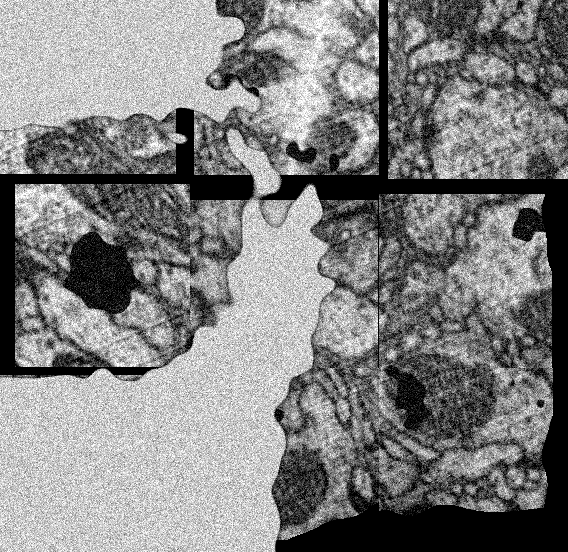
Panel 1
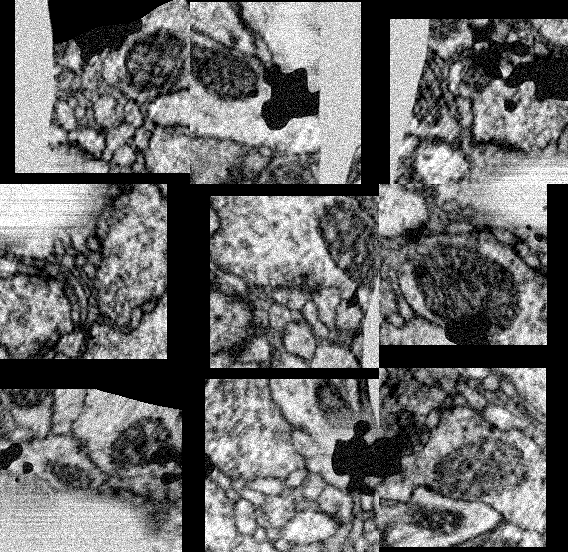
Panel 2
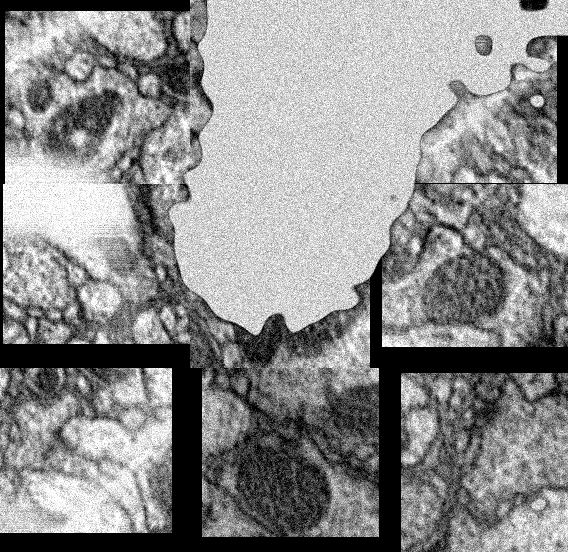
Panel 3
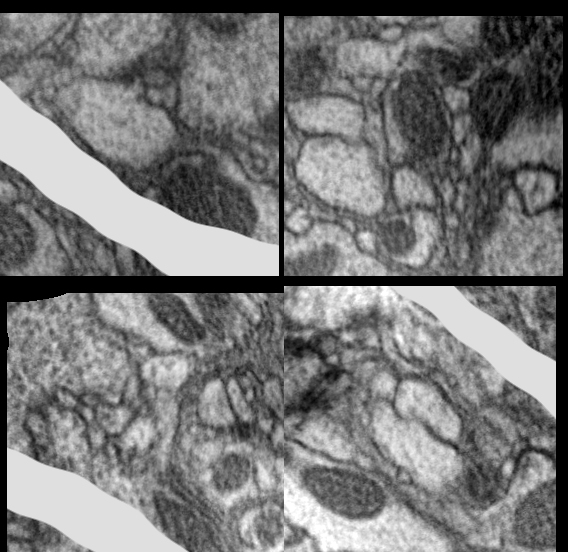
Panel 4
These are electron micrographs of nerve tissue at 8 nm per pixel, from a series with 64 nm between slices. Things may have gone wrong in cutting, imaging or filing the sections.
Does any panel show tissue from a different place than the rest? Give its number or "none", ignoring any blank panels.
none

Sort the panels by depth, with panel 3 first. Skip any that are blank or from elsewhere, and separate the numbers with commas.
3, 4, 2, 1

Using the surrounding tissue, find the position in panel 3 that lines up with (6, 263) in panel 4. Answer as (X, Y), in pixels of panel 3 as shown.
(476, 310)

